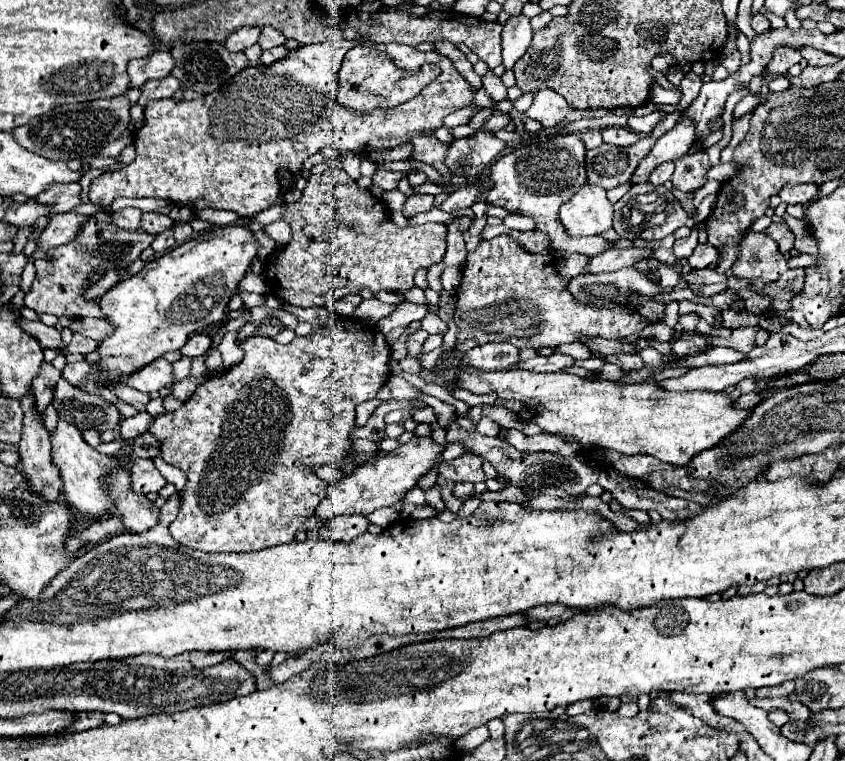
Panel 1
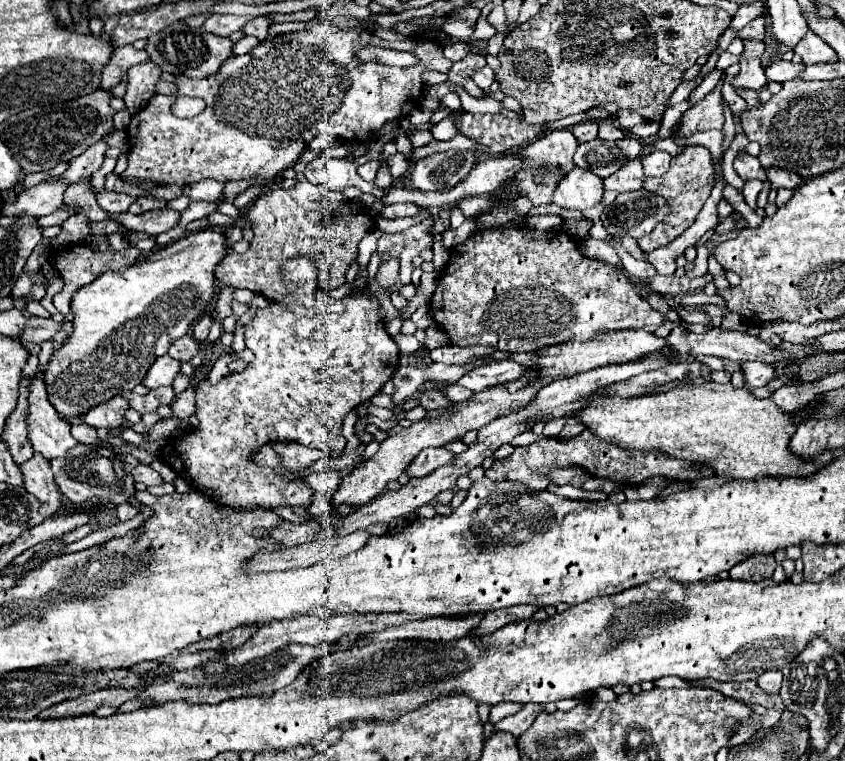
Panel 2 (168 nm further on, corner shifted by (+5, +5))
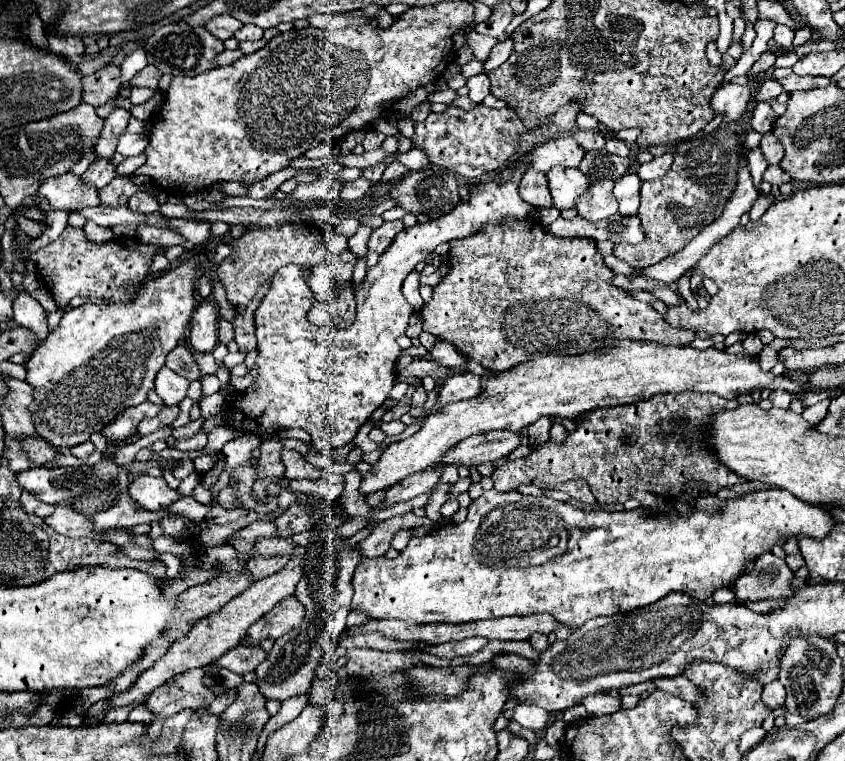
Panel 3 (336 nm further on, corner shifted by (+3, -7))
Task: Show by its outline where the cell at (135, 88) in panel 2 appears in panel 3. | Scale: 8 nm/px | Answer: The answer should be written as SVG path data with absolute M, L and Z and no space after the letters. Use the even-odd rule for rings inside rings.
M148 64L146 68L142 68L142 70L134 76L132 84L134 84L134 86L148 86L148 88L156 88L156 86L158 86L160 76L162 76L162 74L160 74L160 70L158 70L156 66Z

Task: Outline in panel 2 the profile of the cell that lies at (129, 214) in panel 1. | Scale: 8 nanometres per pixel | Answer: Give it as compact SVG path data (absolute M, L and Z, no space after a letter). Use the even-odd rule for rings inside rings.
M104 190L104 192L100 192L100 194L96 196L96 200L98 200L98 204L102 206L102 210L106 210L106 212L110 212L110 214L120 214L120 212L128 212L130 204L132 204L136 198L132 198L132 196L128 196L128 194L118 194L118 192L108 192L108 190Z

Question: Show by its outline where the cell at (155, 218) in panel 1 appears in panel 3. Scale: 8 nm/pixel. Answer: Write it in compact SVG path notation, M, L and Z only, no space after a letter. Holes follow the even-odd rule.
M136 192L128 200L128 206L134 212L140 212L140 214L154 214L154 212L158 212L158 200L154 196L150 196L148 192Z

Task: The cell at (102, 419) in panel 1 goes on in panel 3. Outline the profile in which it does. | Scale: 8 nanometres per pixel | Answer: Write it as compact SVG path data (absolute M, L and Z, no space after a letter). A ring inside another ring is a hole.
M142 402L140 406L132 406L126 412L122 412L120 416L116 416L116 420L112 424L108 424L108 428L104 428L102 436L106 436L108 440L126 440L136 434L136 428L144 418L152 418L152 416L160 414L160 410L164 410L164 404L154 406L150 402Z

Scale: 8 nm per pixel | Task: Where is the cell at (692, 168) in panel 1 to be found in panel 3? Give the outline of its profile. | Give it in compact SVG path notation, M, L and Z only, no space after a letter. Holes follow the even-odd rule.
M718 128L710 134L698 132L688 140L676 142L674 164L670 166L668 174L658 180L642 182L640 220L644 242L636 246L616 244L612 254L628 262L632 268L646 268L682 250L708 224L720 218L736 188L736 172L744 154L740 136L742 134L738 130Z

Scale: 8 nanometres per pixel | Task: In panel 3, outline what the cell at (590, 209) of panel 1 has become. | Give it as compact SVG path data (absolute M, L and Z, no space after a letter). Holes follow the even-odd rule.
M554 166L546 172L548 188L558 210L568 210L576 206L576 198L588 190L588 180L578 168Z

